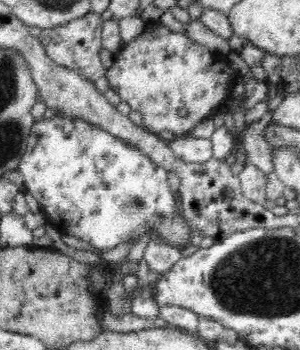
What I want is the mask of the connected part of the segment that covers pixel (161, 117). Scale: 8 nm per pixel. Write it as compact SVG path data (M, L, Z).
M160 21L152 22L146 25L144 31L136 38L132 39L128 43L124 43L121 48L114 54L114 61L110 69L105 71L105 77L112 88L118 90L120 99L126 101L134 111L141 113L143 122L142 126L148 129L154 134L158 134L161 131L171 131L176 137L189 136L190 130L197 126L203 119L213 117L216 113L219 113L220 109L224 107L225 101L230 99L230 85L232 85L236 79L237 73L230 68L228 62L223 57L214 54L206 48L206 46L198 44L198 42L188 38L185 33L174 32L164 26Z

